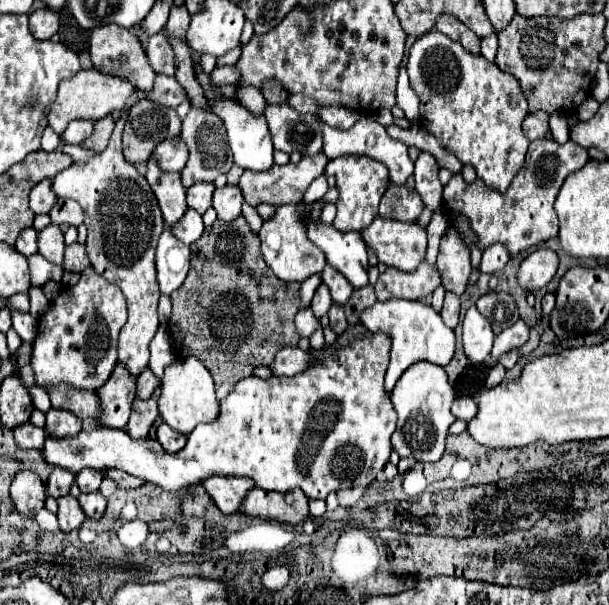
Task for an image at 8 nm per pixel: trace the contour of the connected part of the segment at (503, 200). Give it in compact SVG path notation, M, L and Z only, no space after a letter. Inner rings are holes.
M549 138L535 140L529 144L523 170L519 170L505 196L487 188L479 178L473 184L465 184L463 176L453 176L443 190L445 210L451 214L451 220L457 212L469 218L475 234L479 236L481 250L495 242L501 242L509 248L509 254L513 256L521 250L527 250L539 242L557 236L559 224L553 208L557 192L561 190L565 178L571 172L583 168L587 160L589 160L587 150L579 148L571 140L567 140L565 144L559 144Z

